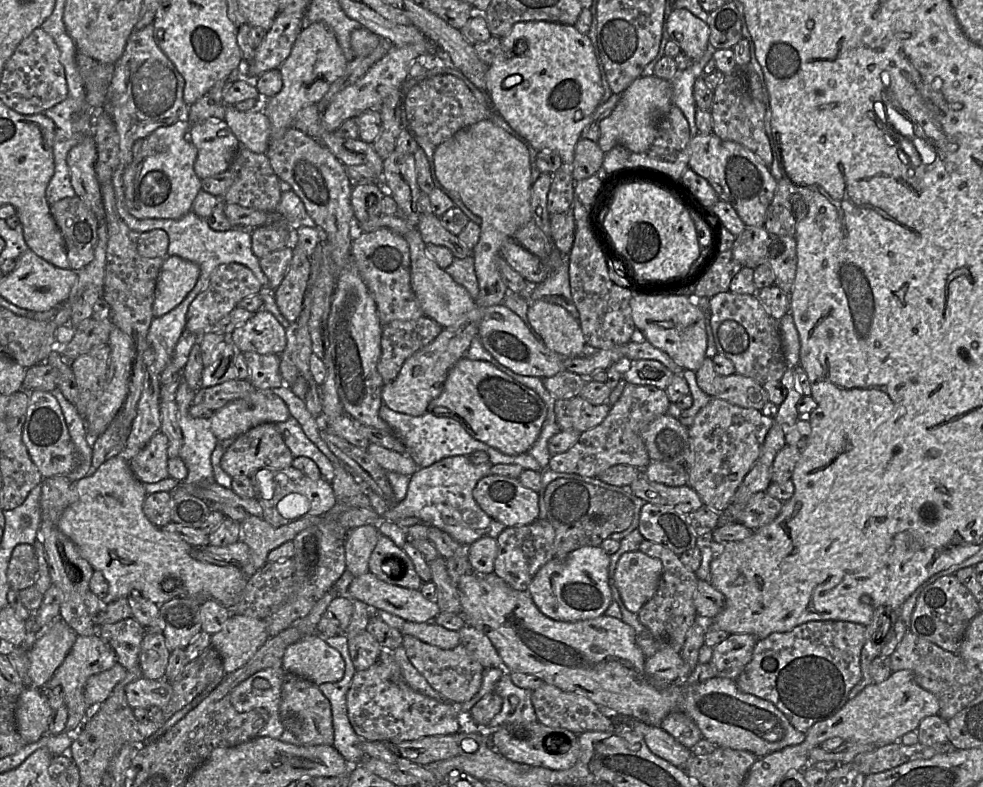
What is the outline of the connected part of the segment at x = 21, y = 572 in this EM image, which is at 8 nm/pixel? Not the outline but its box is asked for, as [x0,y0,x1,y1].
[7,545,37,622]

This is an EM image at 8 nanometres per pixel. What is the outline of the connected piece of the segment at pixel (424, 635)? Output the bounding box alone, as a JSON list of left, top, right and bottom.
[401,621,460,649]

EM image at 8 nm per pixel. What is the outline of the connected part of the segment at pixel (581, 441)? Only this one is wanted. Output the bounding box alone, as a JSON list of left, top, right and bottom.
[548,384,670,477]

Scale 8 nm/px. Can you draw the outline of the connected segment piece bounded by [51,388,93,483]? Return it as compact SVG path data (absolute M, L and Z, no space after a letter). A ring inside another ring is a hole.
M58 388L51 391L51 393L61 408L78 457L78 464L75 469L69 475L62 476L67 476L72 483L75 483L87 476L91 468L93 457L91 440L87 434L86 422L77 412L75 406L66 400Z

